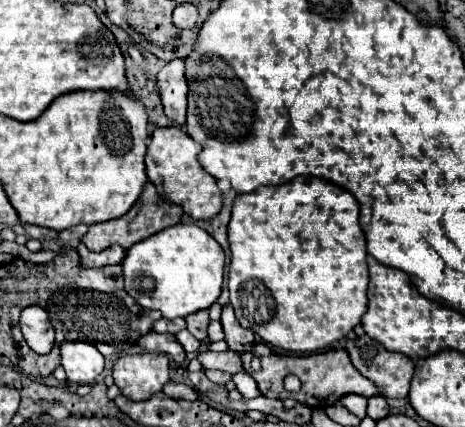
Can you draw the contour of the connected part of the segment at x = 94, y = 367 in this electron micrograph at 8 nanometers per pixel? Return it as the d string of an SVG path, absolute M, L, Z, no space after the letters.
M61 342L59 352L69 382L91 384L103 372L103 354L87 342Z

